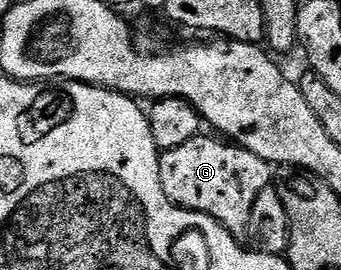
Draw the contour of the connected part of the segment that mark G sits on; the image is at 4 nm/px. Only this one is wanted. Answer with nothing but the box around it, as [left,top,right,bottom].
[161,134,274,238]

